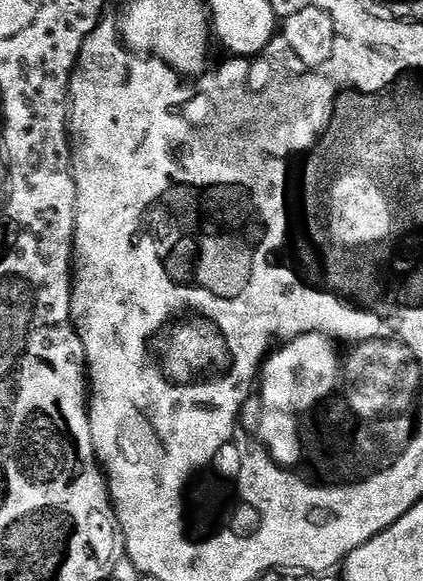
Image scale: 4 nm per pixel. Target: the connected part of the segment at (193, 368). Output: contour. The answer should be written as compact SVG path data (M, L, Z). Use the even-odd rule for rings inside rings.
M186 306L179 313L171 315L161 330L163 357L160 361L163 363L163 382L168 387L186 389L213 386L213 382L201 382L201 366L205 366L205 370L229 370L231 339L210 314Z

